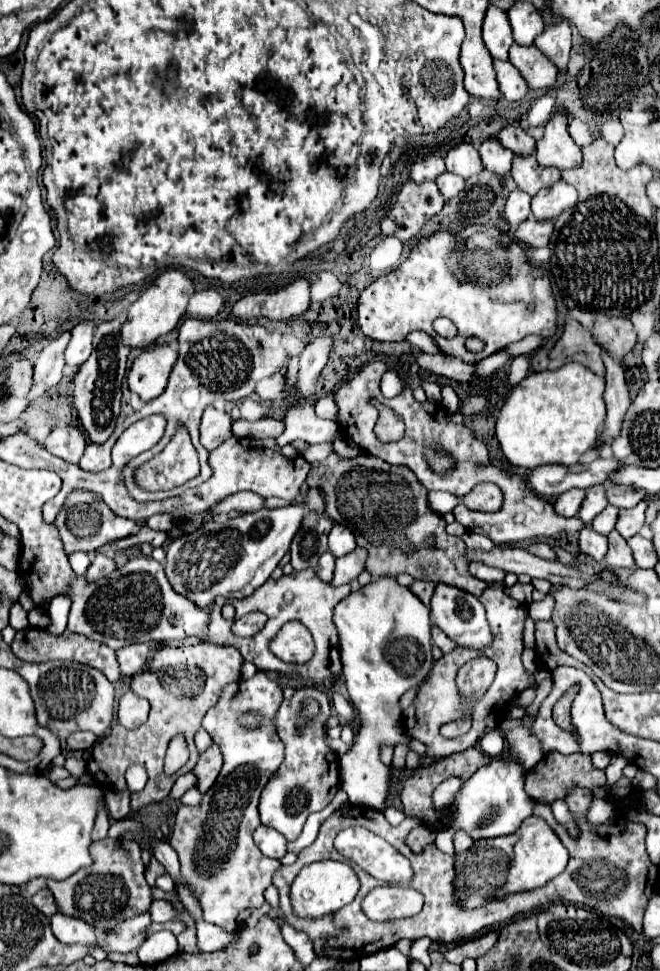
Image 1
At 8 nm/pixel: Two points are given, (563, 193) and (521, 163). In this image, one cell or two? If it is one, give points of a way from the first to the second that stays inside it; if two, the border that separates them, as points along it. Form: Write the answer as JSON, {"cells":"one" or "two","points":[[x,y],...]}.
{"cells":"two","points":[[532,196],[537,194],[539,190],[552,186],[555,182],[557,182],[558,179],[561,179],[562,177]]}

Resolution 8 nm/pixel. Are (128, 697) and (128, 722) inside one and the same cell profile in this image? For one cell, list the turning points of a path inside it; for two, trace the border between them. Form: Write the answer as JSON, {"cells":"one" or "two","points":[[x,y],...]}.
{"cells":"one","points":[[126,710]]}

